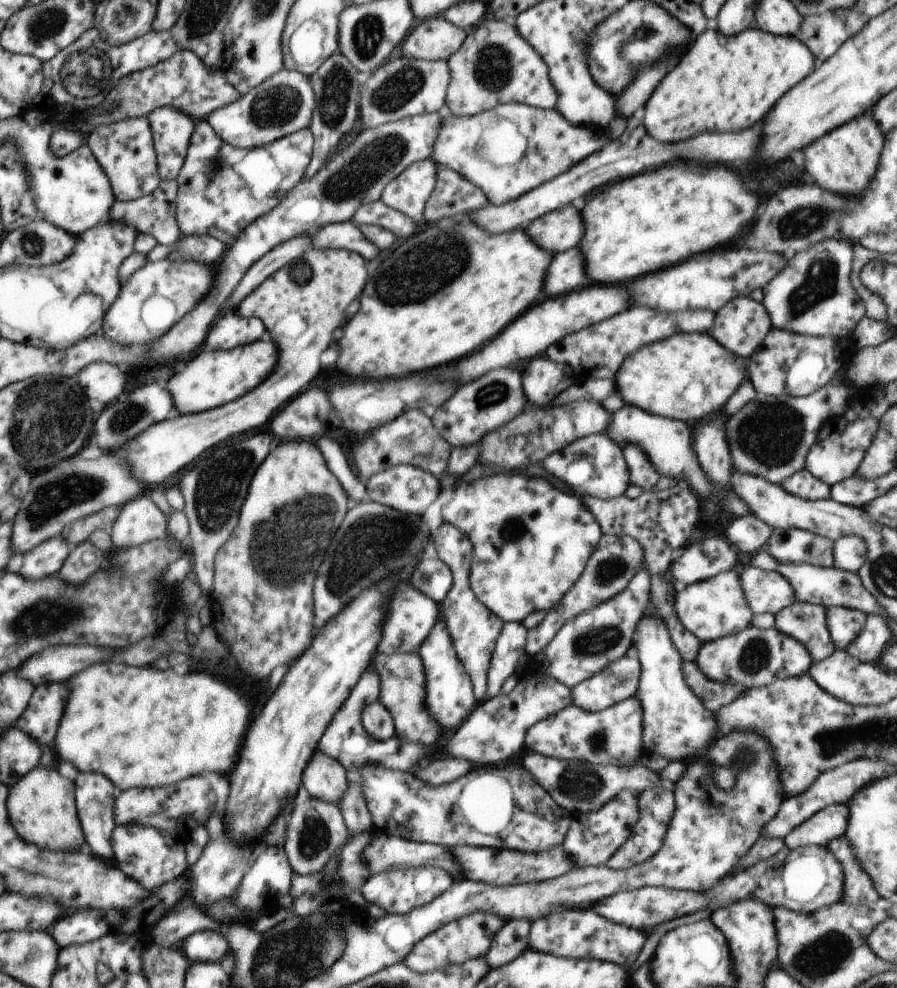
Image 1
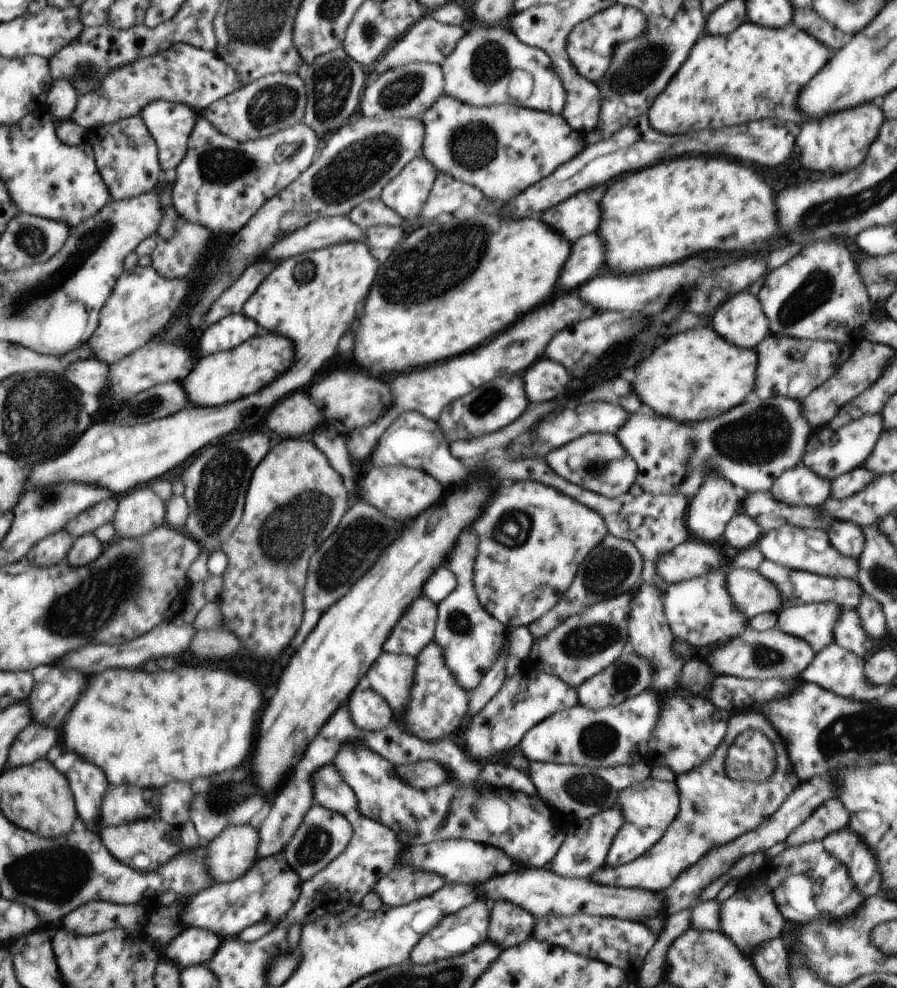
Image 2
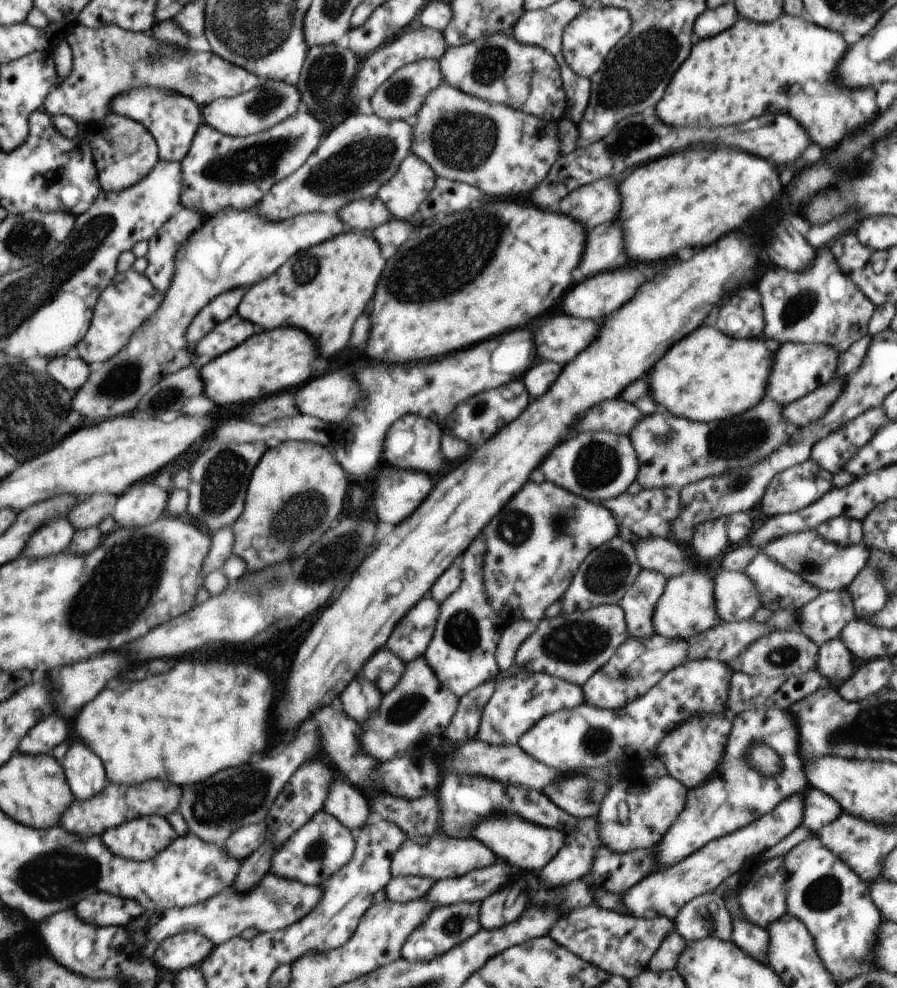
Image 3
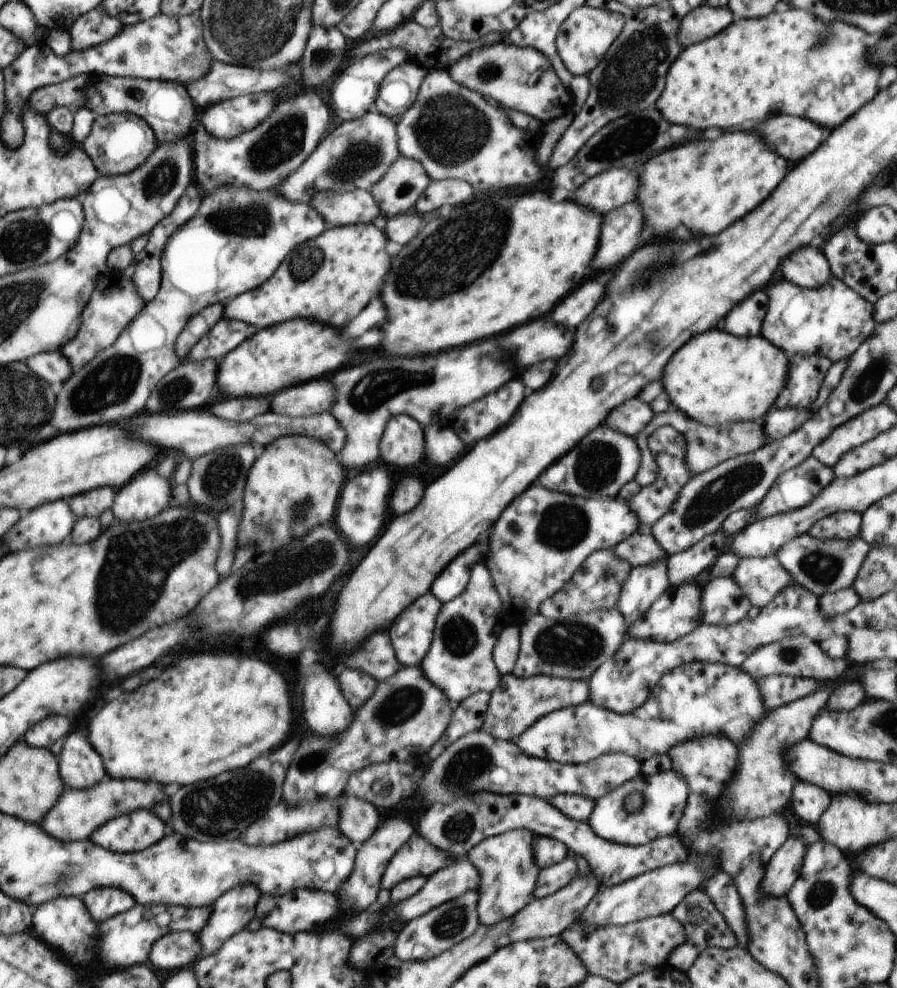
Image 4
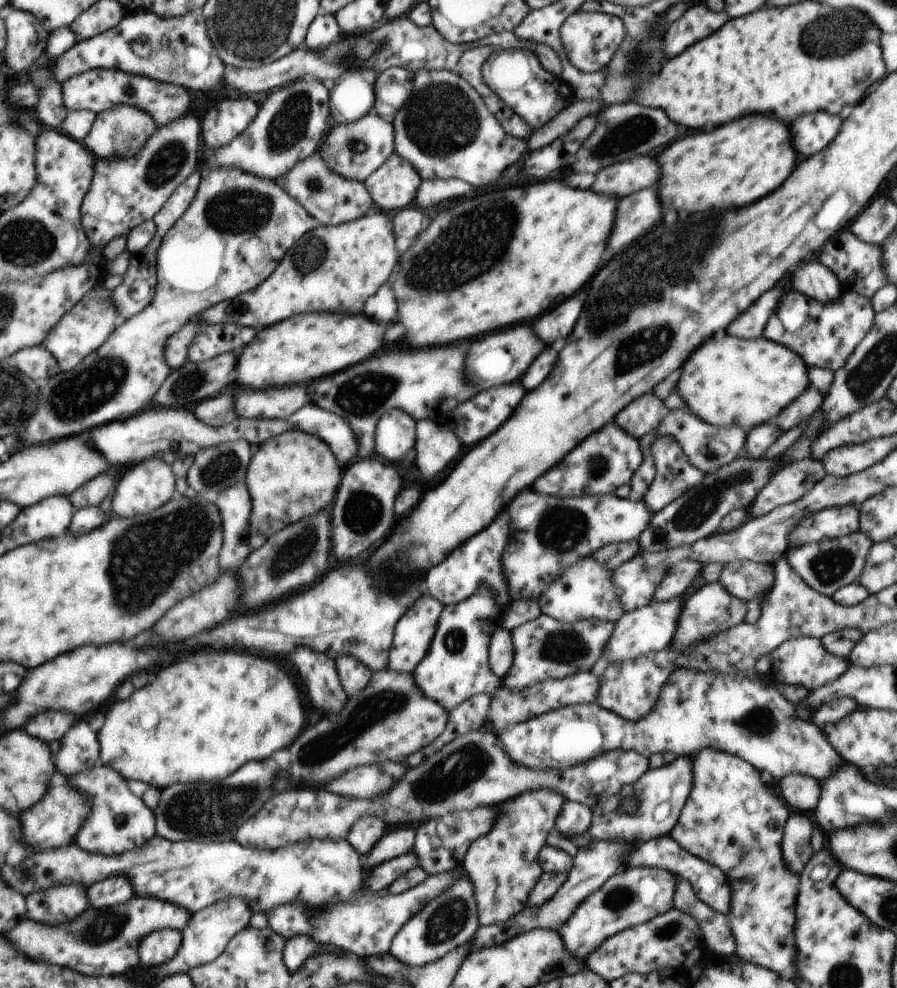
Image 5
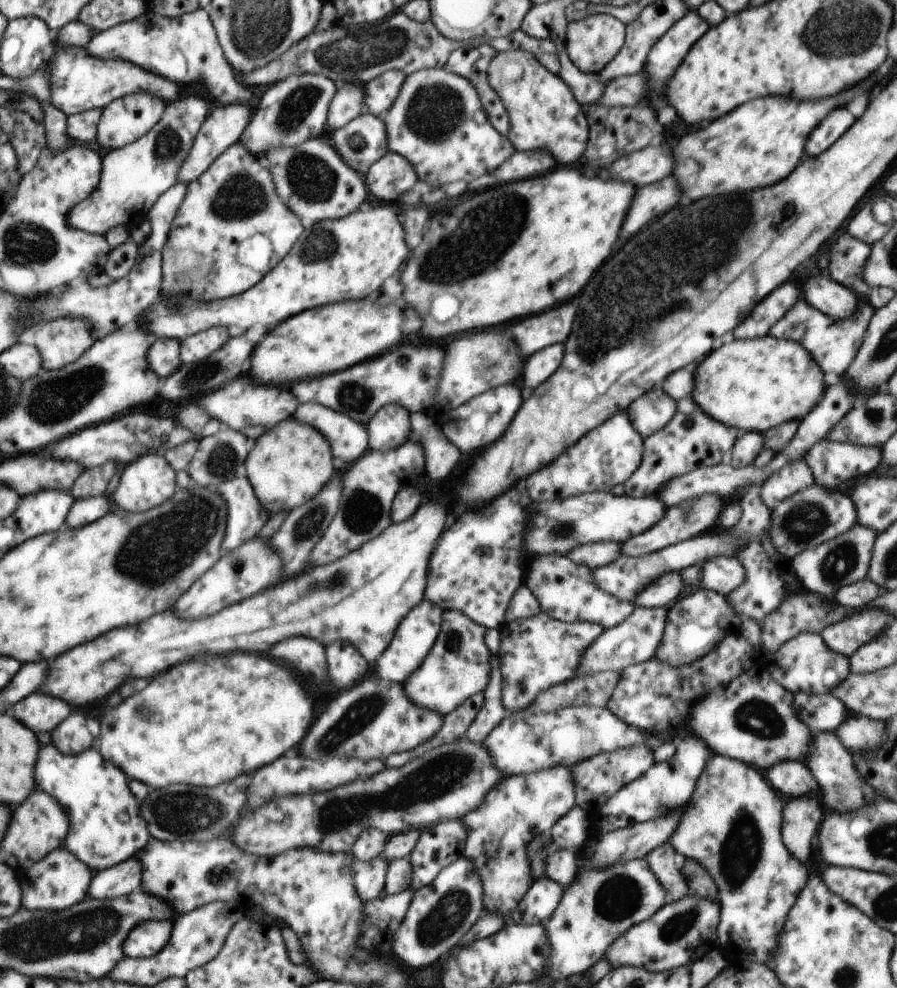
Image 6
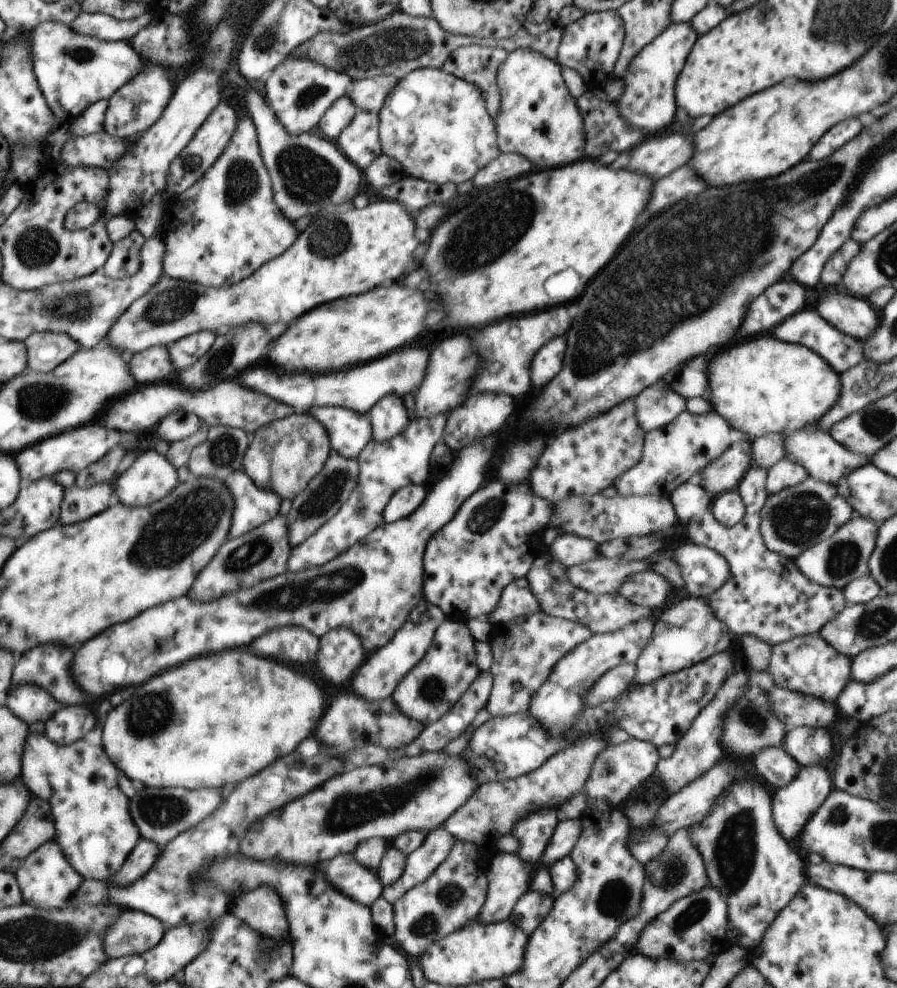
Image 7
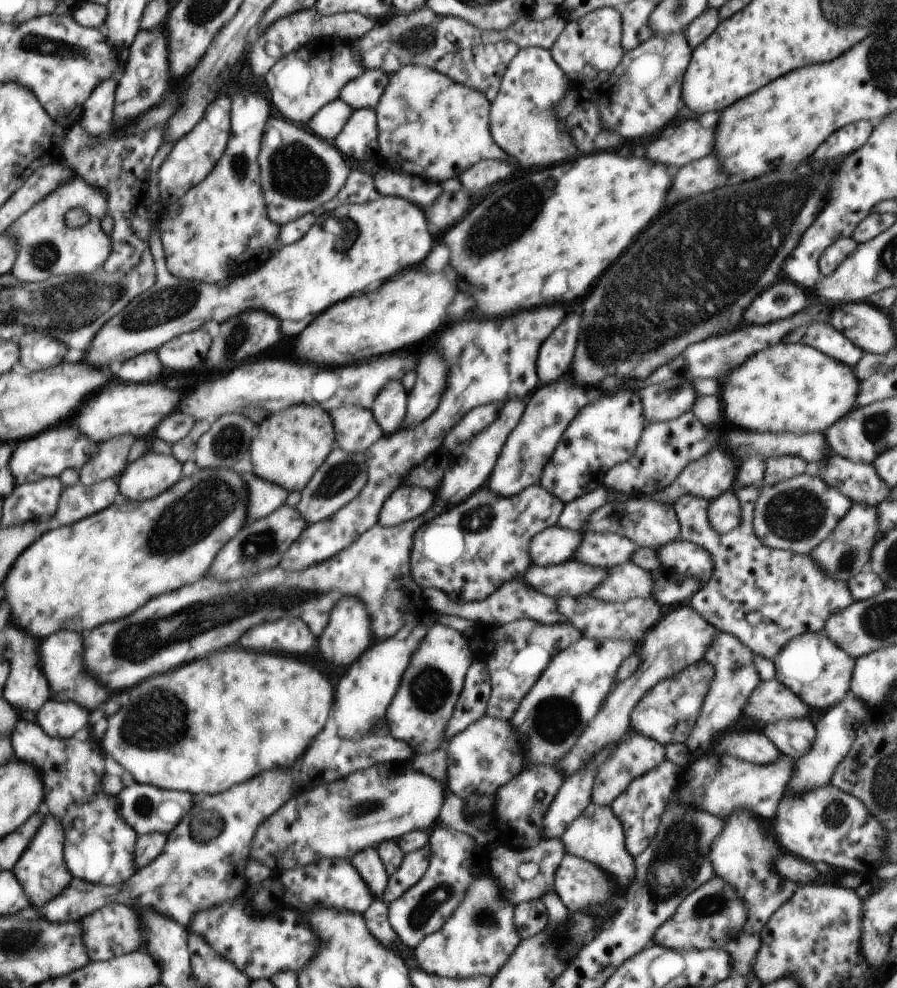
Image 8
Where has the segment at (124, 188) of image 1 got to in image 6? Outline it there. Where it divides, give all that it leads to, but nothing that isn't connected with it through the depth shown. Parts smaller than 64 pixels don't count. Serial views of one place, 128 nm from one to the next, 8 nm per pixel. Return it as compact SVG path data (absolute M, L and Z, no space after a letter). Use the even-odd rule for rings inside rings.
M148 92L130 94L130 96L114 100L108 107L102 109L96 141L93 145L103 154L109 150L116 150L124 148L128 144L134 144L136 140L140 140L142 136L148 134L153 127L157 126L167 106L162 98L158 98L154 94L148 94Z

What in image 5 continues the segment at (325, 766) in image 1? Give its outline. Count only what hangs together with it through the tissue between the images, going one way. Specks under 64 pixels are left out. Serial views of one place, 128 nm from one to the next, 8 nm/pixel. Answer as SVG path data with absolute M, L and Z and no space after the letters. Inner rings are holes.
M364 816L364 818L354 822L346 840L358 854L364 857L374 848L374 844L382 838L386 830L386 824L383 820L376 818L376 816Z

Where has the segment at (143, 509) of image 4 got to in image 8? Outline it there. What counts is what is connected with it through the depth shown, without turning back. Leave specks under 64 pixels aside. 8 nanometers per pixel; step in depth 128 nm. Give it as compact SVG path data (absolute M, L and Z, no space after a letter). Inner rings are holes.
M146 451L116 478L120 499L145 501L169 491L182 478L182 464L174 455Z

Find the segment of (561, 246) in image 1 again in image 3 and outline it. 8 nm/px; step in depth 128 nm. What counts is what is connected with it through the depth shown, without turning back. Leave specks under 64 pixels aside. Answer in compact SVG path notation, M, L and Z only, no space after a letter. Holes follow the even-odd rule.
M605 177L589 183L586 186L578 187L572 194L568 194L568 196L560 202L558 212L566 212L566 214L572 216L574 220L582 222L587 230L612 221L616 218L616 212L620 212L620 208L622 208L621 192L618 188L620 184L620 178L614 180L612 177Z

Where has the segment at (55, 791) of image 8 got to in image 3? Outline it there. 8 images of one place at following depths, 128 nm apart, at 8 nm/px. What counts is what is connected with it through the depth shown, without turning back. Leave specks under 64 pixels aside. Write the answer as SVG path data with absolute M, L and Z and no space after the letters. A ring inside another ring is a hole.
M157 815L124 822L102 834L104 845L112 853L134 861L146 861L158 855L177 838L173 826Z

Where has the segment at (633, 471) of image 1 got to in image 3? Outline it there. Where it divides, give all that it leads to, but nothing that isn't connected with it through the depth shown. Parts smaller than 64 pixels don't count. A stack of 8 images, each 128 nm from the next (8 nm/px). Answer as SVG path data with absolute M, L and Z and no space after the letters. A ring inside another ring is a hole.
M766 398L758 408L710 424L676 418L670 412L644 416L629 435L641 463L637 481L643 489L673 487L680 491L686 484L721 475L726 469L758 463L789 440L792 429L782 419L783 408Z

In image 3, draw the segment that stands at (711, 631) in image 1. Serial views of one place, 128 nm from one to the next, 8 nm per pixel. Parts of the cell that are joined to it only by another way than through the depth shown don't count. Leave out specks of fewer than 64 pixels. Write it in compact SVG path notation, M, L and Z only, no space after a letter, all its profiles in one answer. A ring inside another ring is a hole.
M697 568L668 579L651 619L654 635L668 639L691 638L717 624L720 620L715 612L713 580Z

